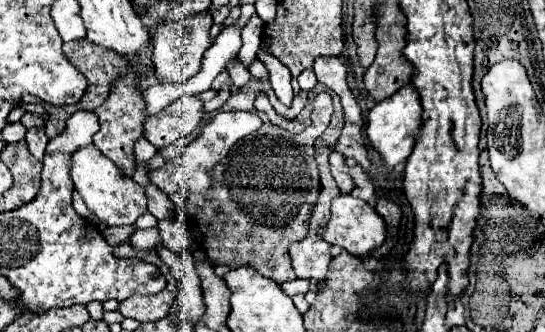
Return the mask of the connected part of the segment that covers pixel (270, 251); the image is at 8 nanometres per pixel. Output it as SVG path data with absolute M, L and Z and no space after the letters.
M326 92L317 94L312 105L312 124L301 134L287 134L287 130L275 128L267 120L267 116L261 114L259 118L263 120L263 126L259 128L259 132L235 144L235 148L219 164L215 164L215 168L211 170L211 188L205 194L189 196L189 202L183 202L189 236L207 252L213 264L227 264L231 268L249 264L277 284L297 278L291 266L291 258L287 256L287 248L289 244L303 240L303 234L307 234L307 220L321 192L313 140L329 126L333 114L331 96Z

